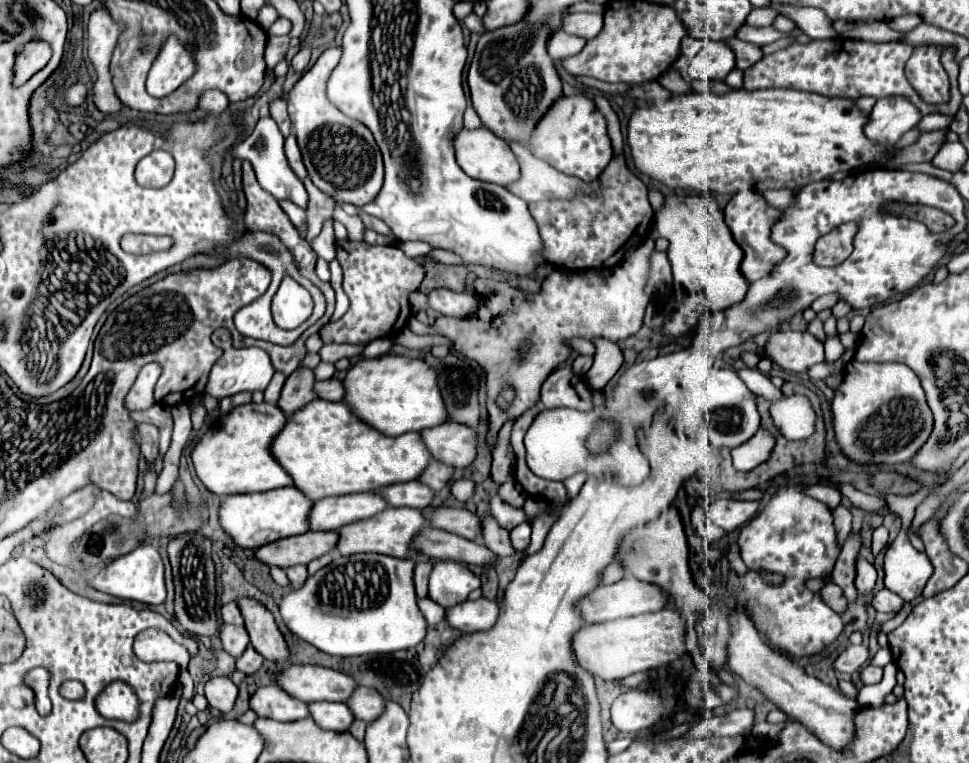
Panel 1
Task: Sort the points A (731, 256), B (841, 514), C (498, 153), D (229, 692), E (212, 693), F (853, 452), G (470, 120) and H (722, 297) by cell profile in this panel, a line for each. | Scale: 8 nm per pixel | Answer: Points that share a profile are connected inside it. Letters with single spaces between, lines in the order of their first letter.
A H
B
C
D E
F
G

